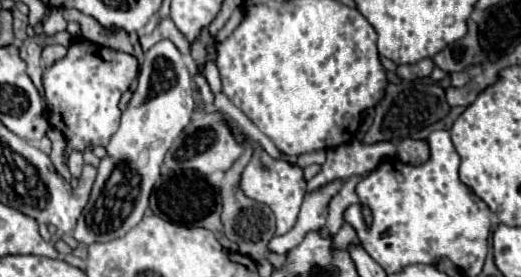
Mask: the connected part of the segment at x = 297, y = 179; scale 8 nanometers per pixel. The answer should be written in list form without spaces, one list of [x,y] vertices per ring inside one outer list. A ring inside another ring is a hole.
[[[257,146],[255,152],[253,152],[253,158],[251,162],[247,164],[243,176],[241,176],[241,190],[261,202],[261,204],[267,204],[275,218],[277,218],[277,234],[285,234],[287,230],[293,228],[295,220],[297,220],[297,214],[299,214],[299,206],[305,198],[305,180],[303,180],[303,170],[285,162],[285,160],[273,160],[271,156],[267,156],[267,152]]]

